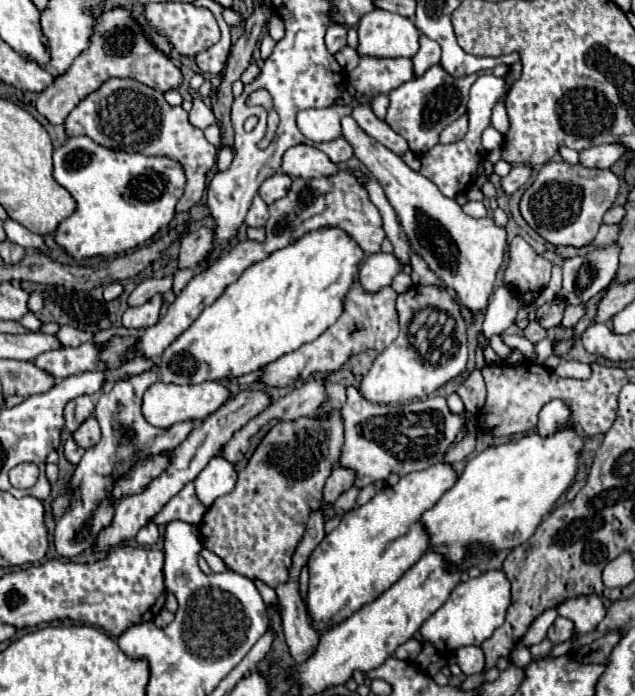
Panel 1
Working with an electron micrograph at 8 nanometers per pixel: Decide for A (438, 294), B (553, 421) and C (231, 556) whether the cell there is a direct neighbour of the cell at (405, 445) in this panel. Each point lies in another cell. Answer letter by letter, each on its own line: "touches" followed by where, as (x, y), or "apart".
A: touches (392, 404)
B: apart
C: touches (343, 435)

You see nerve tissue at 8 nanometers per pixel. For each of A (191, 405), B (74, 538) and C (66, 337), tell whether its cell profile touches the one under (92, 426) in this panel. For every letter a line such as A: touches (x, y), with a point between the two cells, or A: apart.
A: apart
B: touches (100, 432)
C: apart

